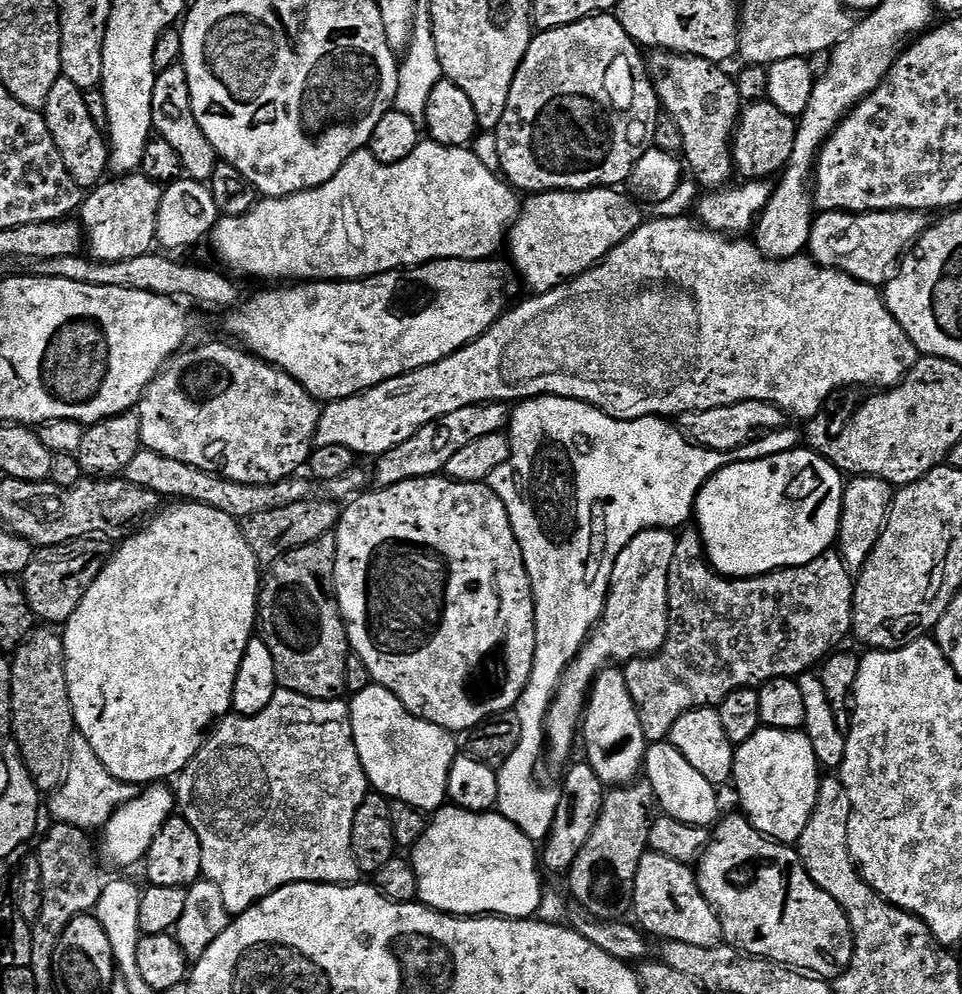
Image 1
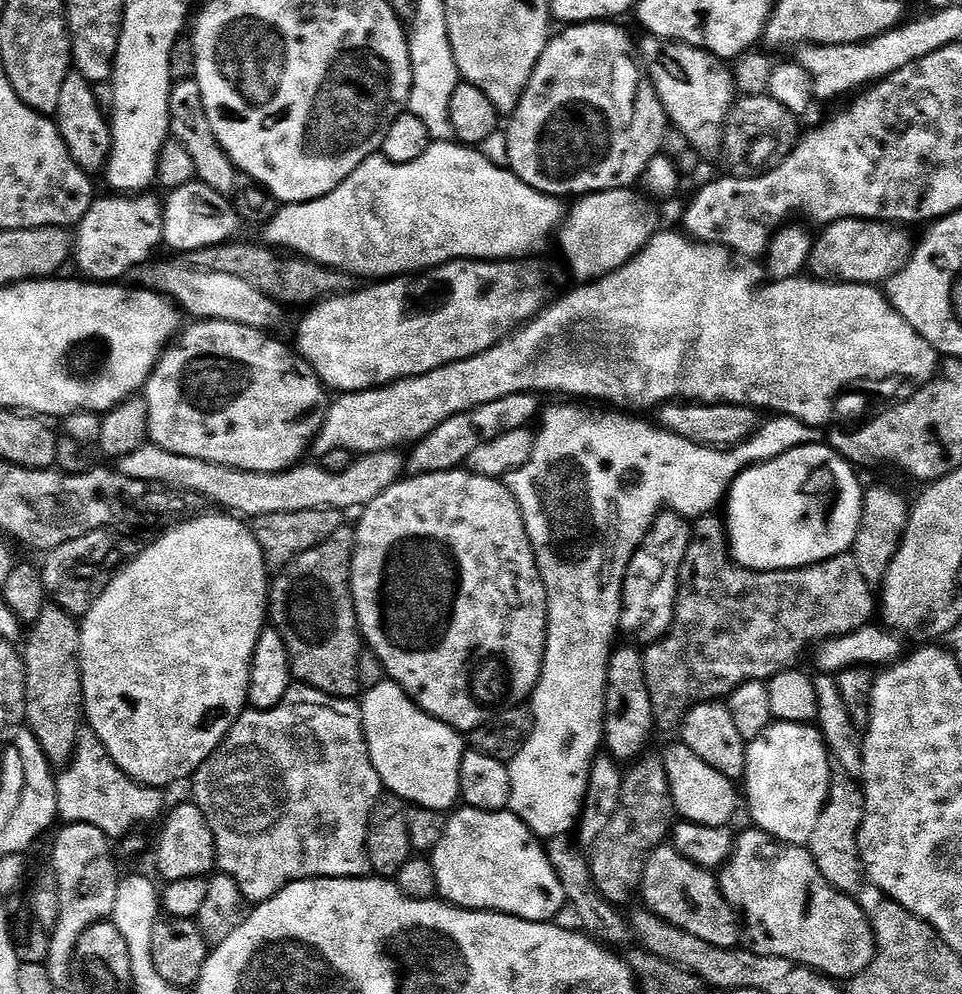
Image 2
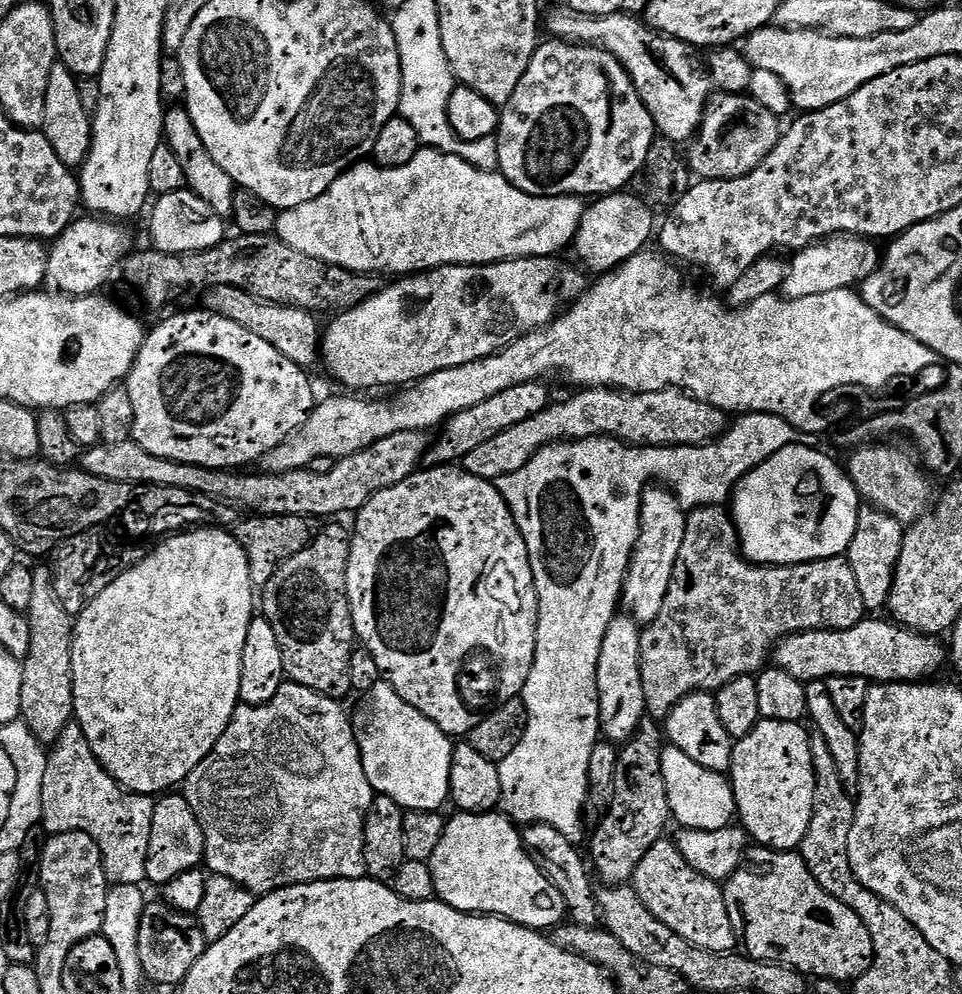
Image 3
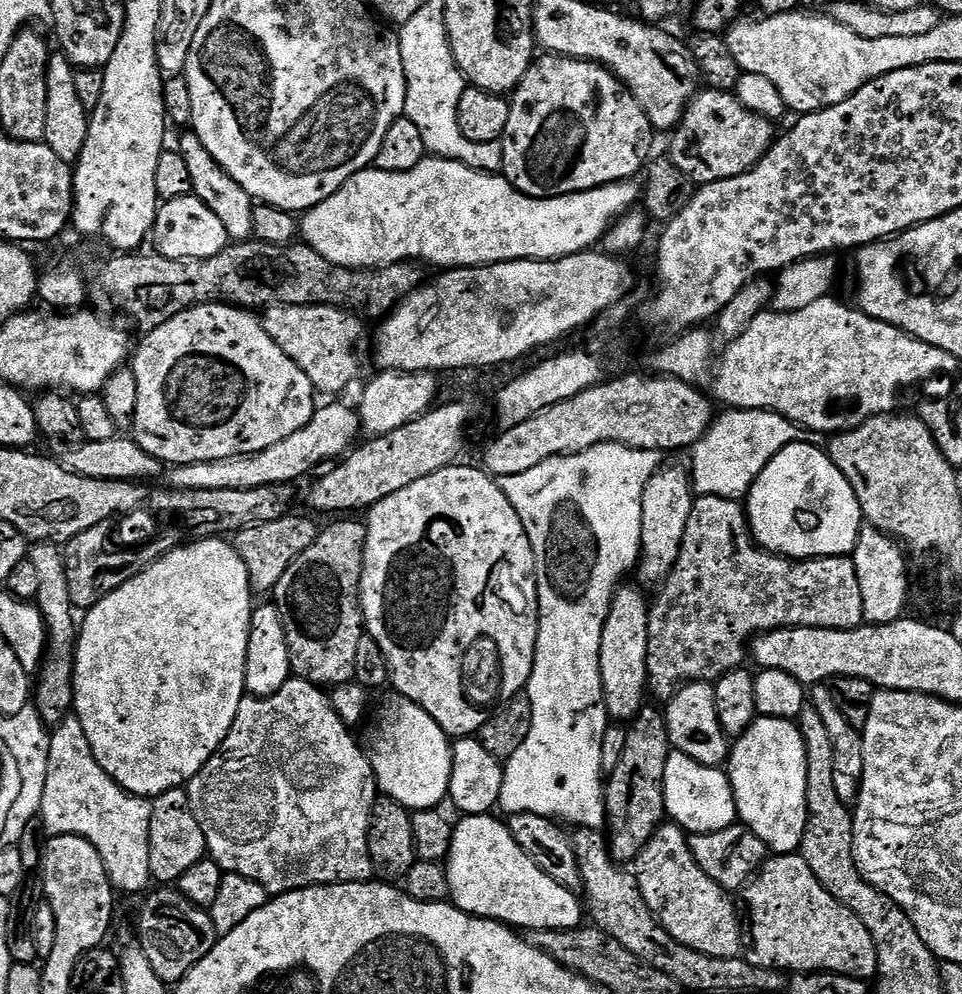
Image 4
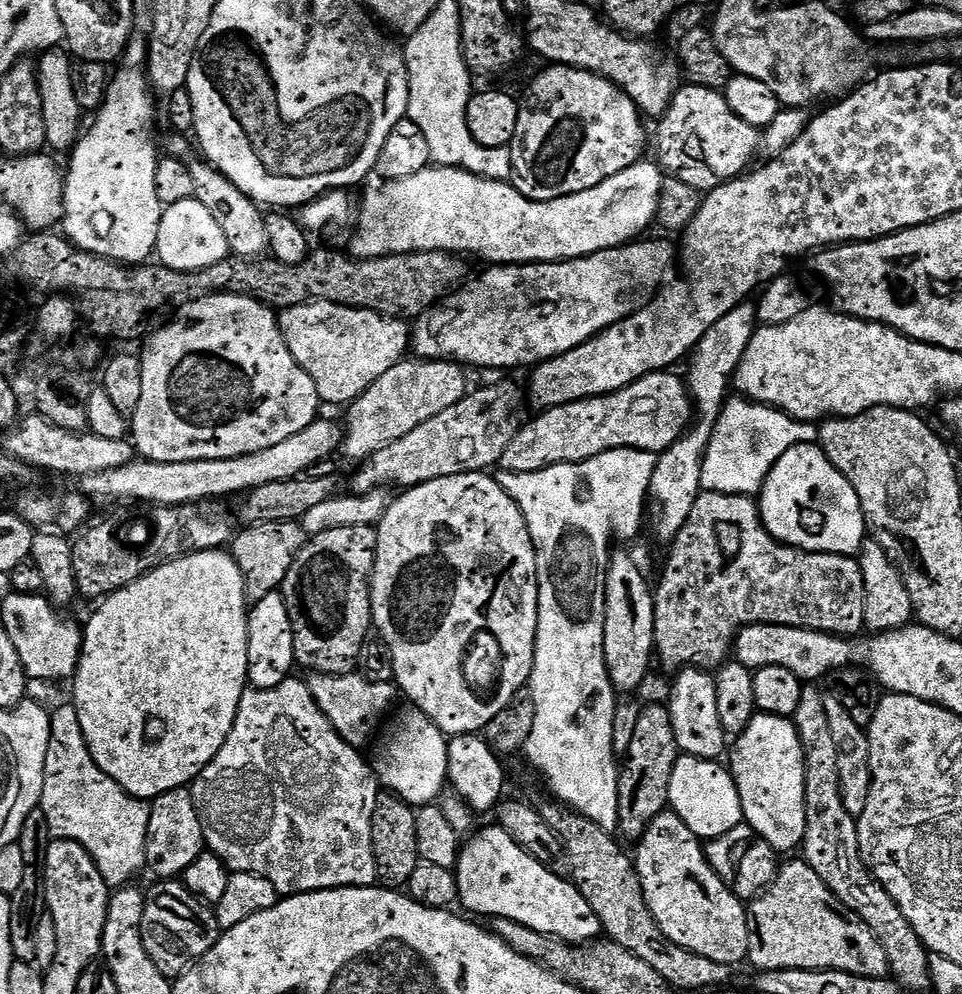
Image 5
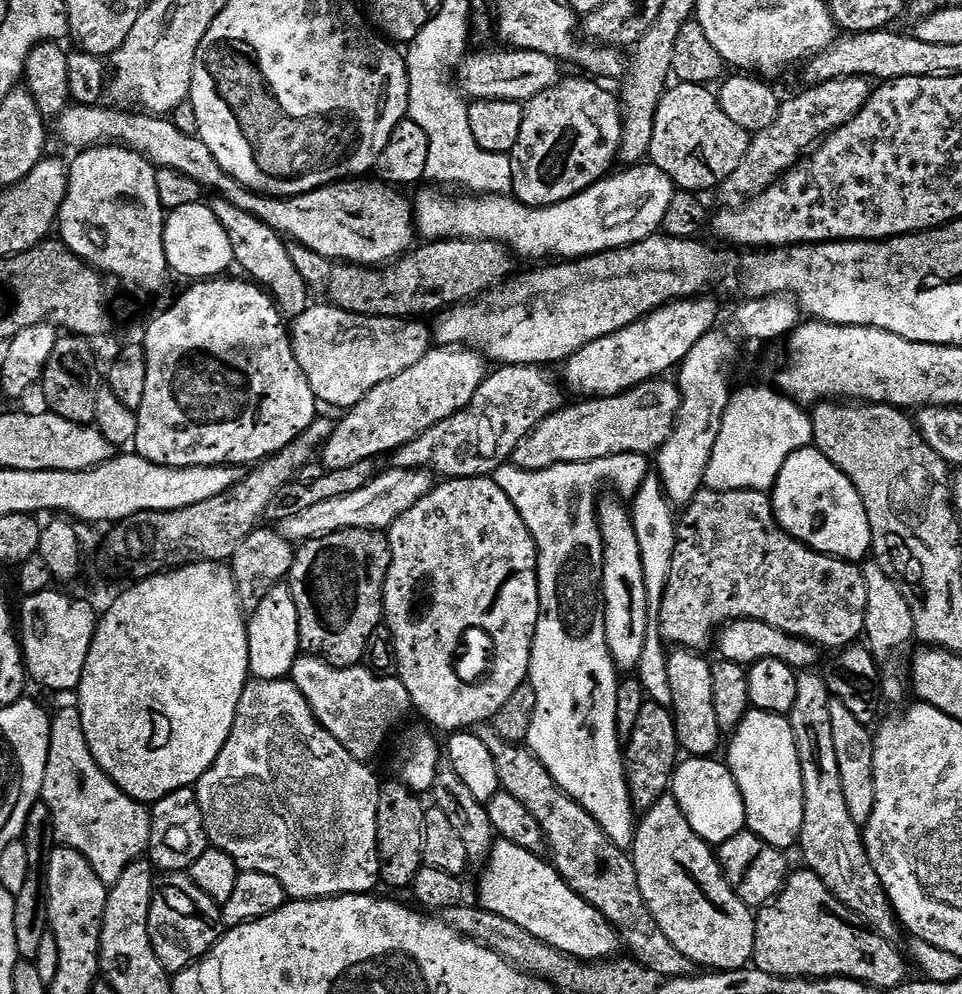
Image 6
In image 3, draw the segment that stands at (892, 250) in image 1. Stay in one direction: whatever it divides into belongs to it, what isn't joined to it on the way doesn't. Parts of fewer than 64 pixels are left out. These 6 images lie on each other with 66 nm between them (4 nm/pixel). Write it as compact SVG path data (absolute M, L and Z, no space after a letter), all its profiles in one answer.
M830 236L827 240L820 240L811 244L808 248L799 249L796 256L790 260L790 271L784 280L783 295L790 300L800 298L814 298L814 294L830 294L830 290L842 290L843 288L855 289L857 285L873 276L882 263L881 249L876 249L871 239L862 236Z

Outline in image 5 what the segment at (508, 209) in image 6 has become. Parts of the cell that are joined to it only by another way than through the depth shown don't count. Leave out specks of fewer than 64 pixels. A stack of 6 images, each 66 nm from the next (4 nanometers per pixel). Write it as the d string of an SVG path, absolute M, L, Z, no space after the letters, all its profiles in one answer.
M637 162L631 164L626 170L622 170L610 178L598 182L598 186L594 186L590 190L582 190L581 192L575 192L569 196L554 198L553 200L531 200L520 193L518 189L512 187L511 183L503 180L488 180L484 176L476 176L472 172L464 172L460 168L429 166L422 170L418 170L418 174L410 174L410 178L385 180L377 183L377 188L365 187L363 189L363 191L365 190L364 201L358 204L360 229L352 236L352 249L350 249L350 252L353 257L361 260L376 260L380 256L397 256L398 254L406 254L407 252L454 252L457 254L469 252L470 255L481 256L482 259L488 260L484 262L495 266L497 264L549 264L555 260L582 258L583 256L589 256L595 252L606 250L607 248L619 248L621 244L627 244L635 241L637 238L643 237L645 233L647 233L644 231L650 226L653 227L656 218L660 191L663 188L663 182L666 176L659 163L644 163L645 162Z

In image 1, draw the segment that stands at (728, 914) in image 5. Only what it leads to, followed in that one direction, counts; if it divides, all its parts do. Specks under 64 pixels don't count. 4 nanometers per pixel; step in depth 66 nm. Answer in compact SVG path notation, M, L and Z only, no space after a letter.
M651 850L645 851L634 880L632 908L645 933L661 936L661 941L686 942L690 946L721 947L724 931L715 910L700 893L696 873L689 865L674 862Z

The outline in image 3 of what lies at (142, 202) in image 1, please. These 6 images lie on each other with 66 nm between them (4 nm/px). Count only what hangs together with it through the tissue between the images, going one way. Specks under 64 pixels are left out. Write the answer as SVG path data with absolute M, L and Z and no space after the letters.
M77 218L67 230L57 236L51 245L46 278L43 287L52 294L63 294L65 296L94 296L97 295L112 280L112 275L117 275L118 269L123 265L129 256L133 255L132 236L127 232L125 225L120 222L113 222L108 218L88 218L84 220Z

